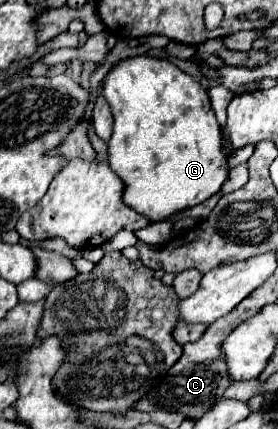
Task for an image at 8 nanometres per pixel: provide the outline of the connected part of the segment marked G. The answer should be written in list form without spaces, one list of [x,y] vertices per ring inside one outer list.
[[[133,56],[121,60],[103,78],[101,96],[109,100],[115,128],[107,142],[111,168],[123,178],[123,200],[151,222],[163,220],[183,208],[211,198],[227,180],[227,156],[221,152],[221,126],[211,110],[207,90],[173,62],[153,56]]]

